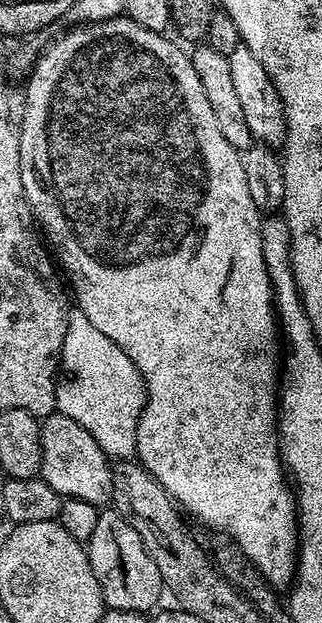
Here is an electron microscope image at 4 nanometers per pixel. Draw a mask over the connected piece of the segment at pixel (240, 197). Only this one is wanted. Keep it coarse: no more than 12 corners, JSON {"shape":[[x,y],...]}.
{"shape":[[77,24],[19,164],[136,461],[297,573],[279,318],[192,57]]}

